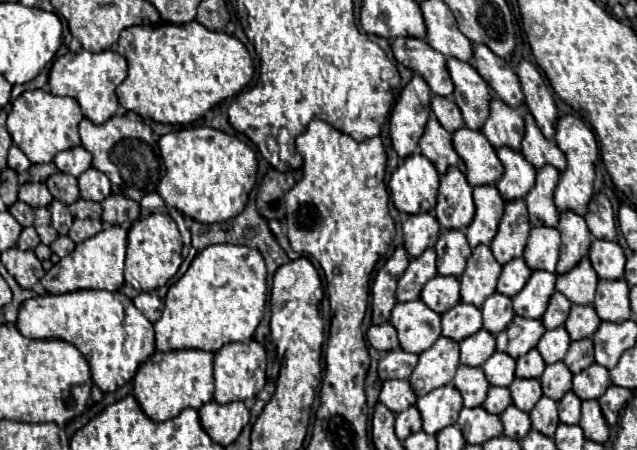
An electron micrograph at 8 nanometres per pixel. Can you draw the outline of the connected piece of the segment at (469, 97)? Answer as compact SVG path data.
M448 58L448 70L454 82L452 96L464 116L466 126L470 130L480 130L490 114L490 100L492 100L490 86L468 62Z

